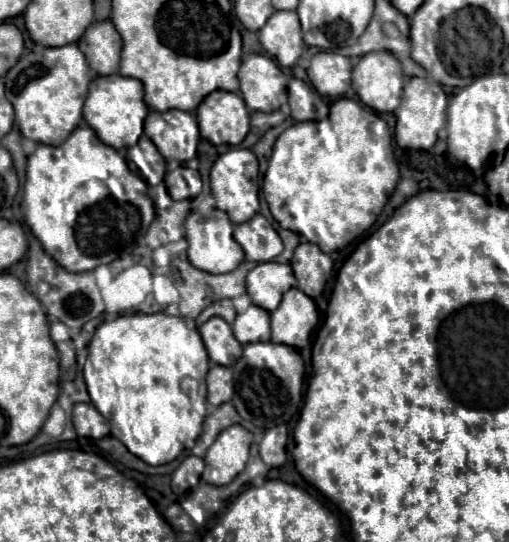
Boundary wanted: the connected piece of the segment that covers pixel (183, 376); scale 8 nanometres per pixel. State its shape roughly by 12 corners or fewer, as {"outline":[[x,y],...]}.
{"outline":[[181,316],[103,322],[83,368],[151,466],[193,448],[209,356]]}

